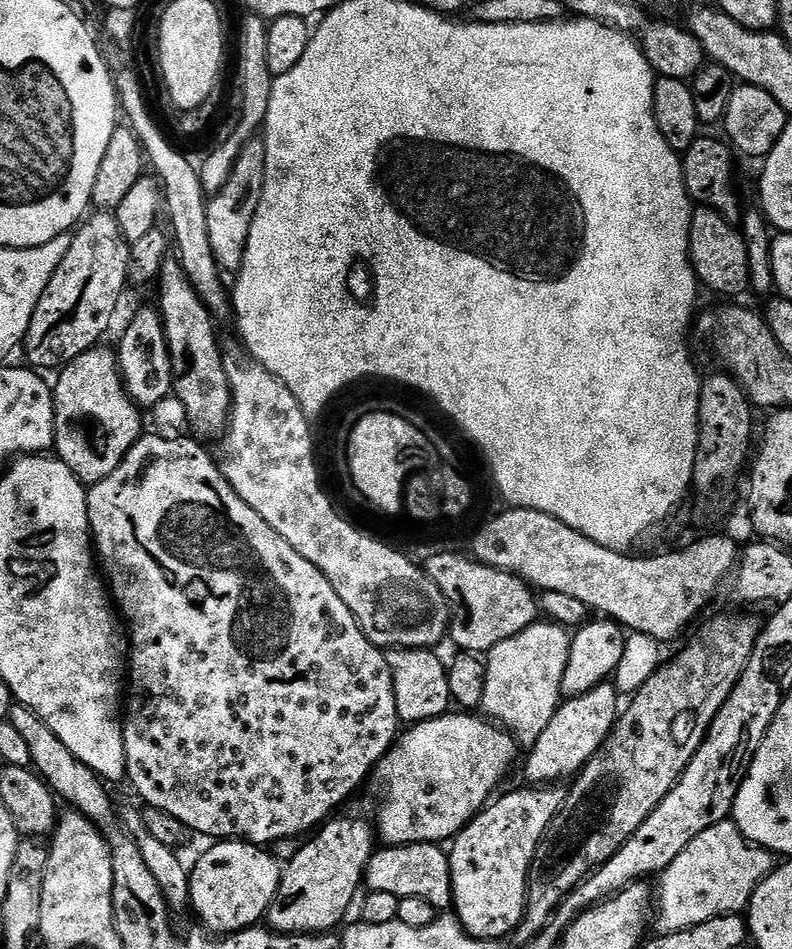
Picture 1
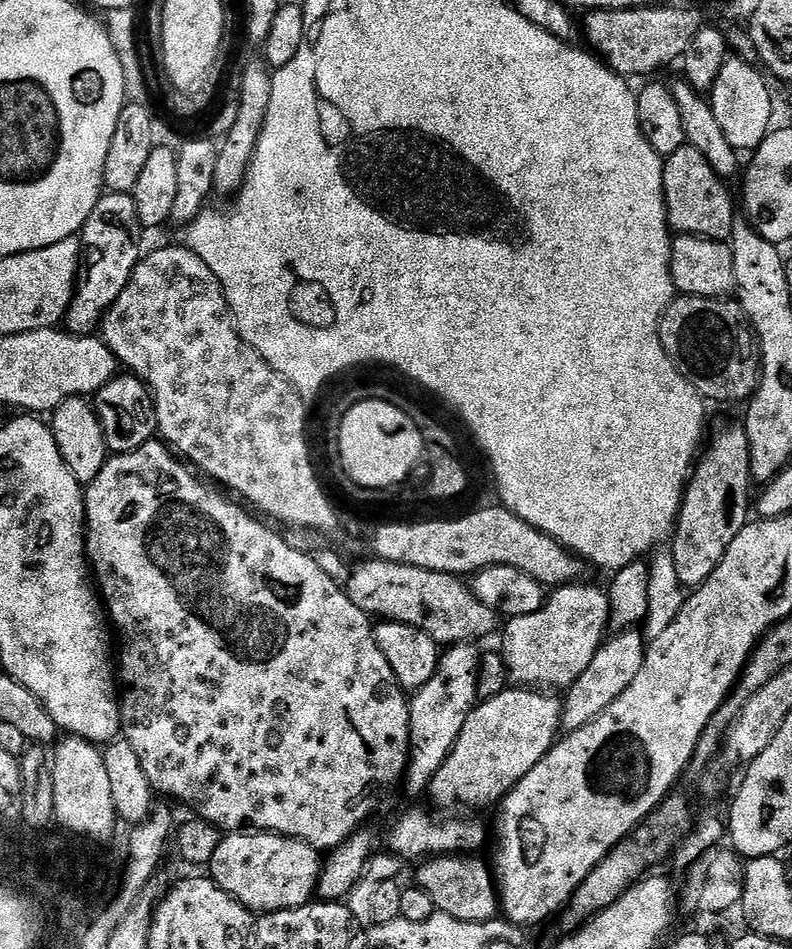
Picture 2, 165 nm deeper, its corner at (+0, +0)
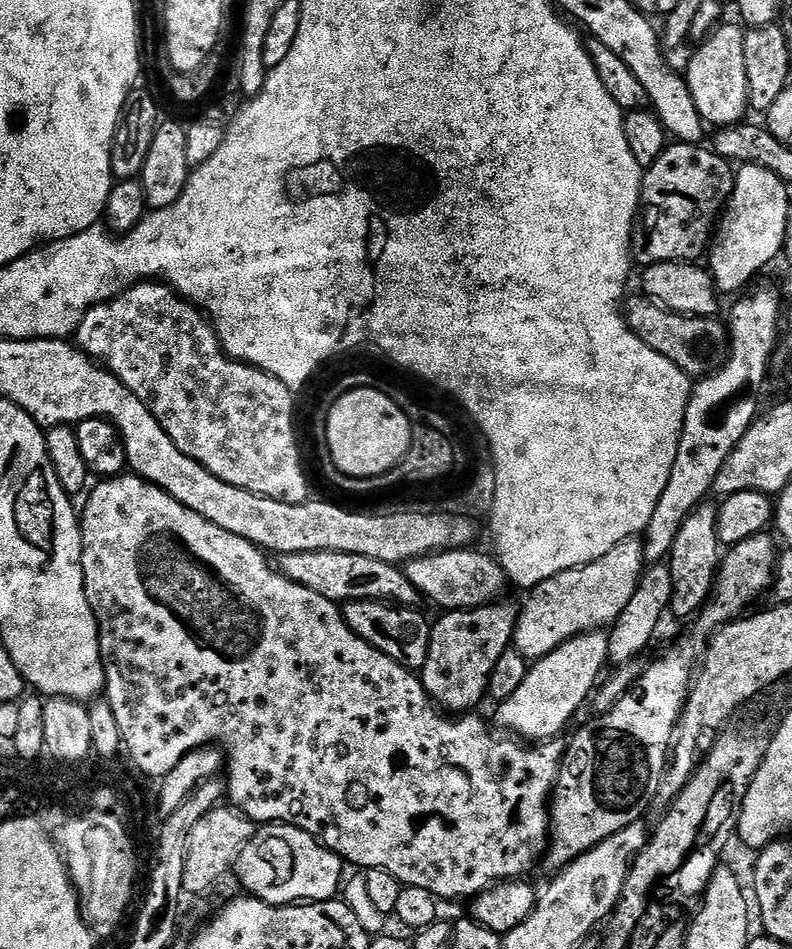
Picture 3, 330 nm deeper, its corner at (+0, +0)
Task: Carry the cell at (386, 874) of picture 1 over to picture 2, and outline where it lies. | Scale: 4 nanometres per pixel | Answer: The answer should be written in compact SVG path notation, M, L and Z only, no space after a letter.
M460 854L434 856L425 859L416 872L415 887L426 890L438 912L450 914L462 922L484 924L497 919L500 912L500 898L496 891L496 877L489 865L480 858L465 858Z

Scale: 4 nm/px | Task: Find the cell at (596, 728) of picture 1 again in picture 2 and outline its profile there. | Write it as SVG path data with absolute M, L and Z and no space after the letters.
M620 630L612 635L601 644L598 654L594 654L594 662L590 662L590 666L582 670L582 674L573 682L571 688L563 693L564 710L560 727L565 733L594 722L594 718L598 718L598 714L602 714L602 710L606 710L606 706L610 706L610 702L614 702L618 694L622 694L626 686L630 686L630 682L634 682L638 670L642 670L646 647L643 631Z

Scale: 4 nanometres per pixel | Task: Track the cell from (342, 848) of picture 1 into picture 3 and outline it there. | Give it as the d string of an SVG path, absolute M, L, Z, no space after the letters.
M504 603L463 608L460 612L445 611L441 615L444 617L432 624L430 654L426 654L426 662L418 675L437 709L448 714L468 714L480 699L488 696L494 662L502 658L507 648L513 647L512 636L520 617L515 603Z

